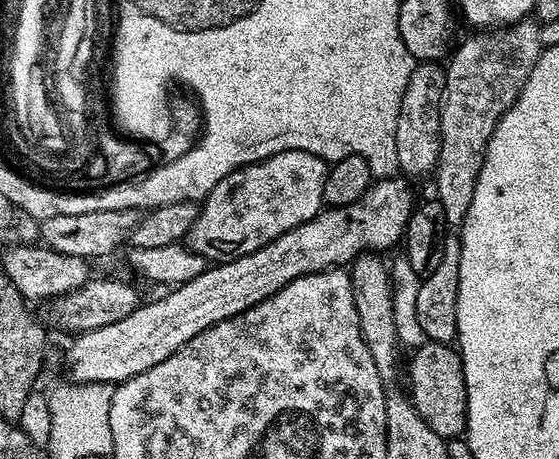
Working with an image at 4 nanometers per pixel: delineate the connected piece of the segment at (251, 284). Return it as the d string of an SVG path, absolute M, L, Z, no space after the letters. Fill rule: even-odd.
M395 175L385 179L378 179L371 184L369 189L356 199L356 203L336 205L323 208L312 219L300 223L300 227L292 227L284 235L272 239L264 247L252 251L243 257L237 257L231 261L211 264L204 272L194 279L184 282L182 285L174 285L163 297L155 301L139 304L132 315L125 319L119 319L116 323L108 323L108 327L93 329L87 333L77 334L74 341L66 349L66 373L71 382L80 384L108 384L117 386L119 383L140 375L140 371L148 371L148 367L156 367L156 363L164 363L168 355L176 355L188 339L196 339L200 331L212 327L229 317L240 315L248 311L248 307L256 307L264 299L276 295L280 287L292 283L300 275L319 273L324 269L349 266L361 253L367 251L383 251L390 249L394 244L403 240L406 224L416 204L416 198L410 194L407 178Z

